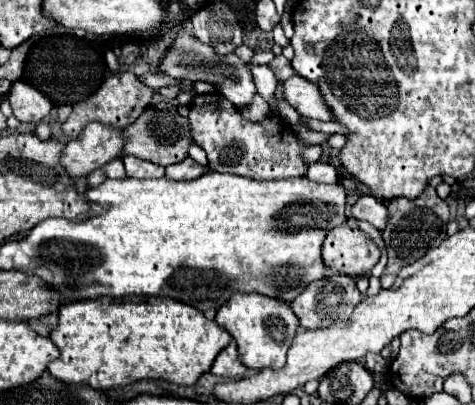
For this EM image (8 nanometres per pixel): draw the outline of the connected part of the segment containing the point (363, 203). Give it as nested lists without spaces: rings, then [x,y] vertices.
[[[360,196],[358,202],[352,206],[352,218],[368,220],[378,230],[384,230],[390,214],[388,214],[388,208],[382,200],[376,200],[374,196]]]

